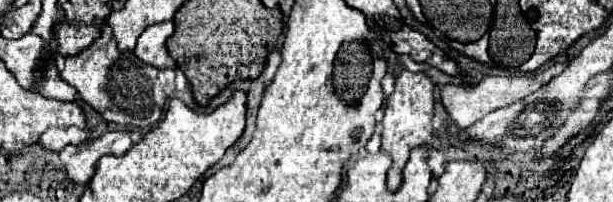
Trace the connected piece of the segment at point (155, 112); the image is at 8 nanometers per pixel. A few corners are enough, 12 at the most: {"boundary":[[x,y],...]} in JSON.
{"boundary":[[111,28],[61,78],[105,120],[149,128],[175,70],[123,60]]}

